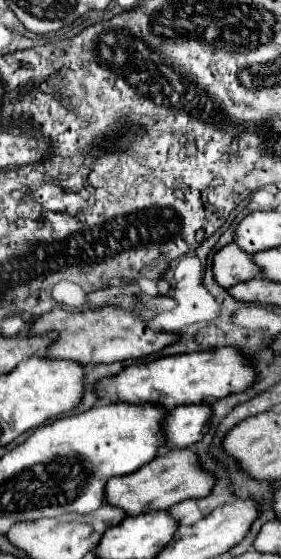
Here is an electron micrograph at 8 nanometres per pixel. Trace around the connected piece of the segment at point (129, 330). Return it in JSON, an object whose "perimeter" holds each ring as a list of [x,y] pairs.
{"perimeter":[[[103,307],[95,311],[69,313],[65,309],[53,309],[41,315],[31,323],[29,335],[45,335],[57,333],[57,339],[47,347],[47,359],[65,359],[75,361],[79,365],[95,365],[95,363],[115,363],[125,359],[139,359],[149,353],[161,351],[165,345],[175,343],[173,333],[159,333],[147,329],[147,323],[135,317],[133,313],[125,313],[121,309]]]}

